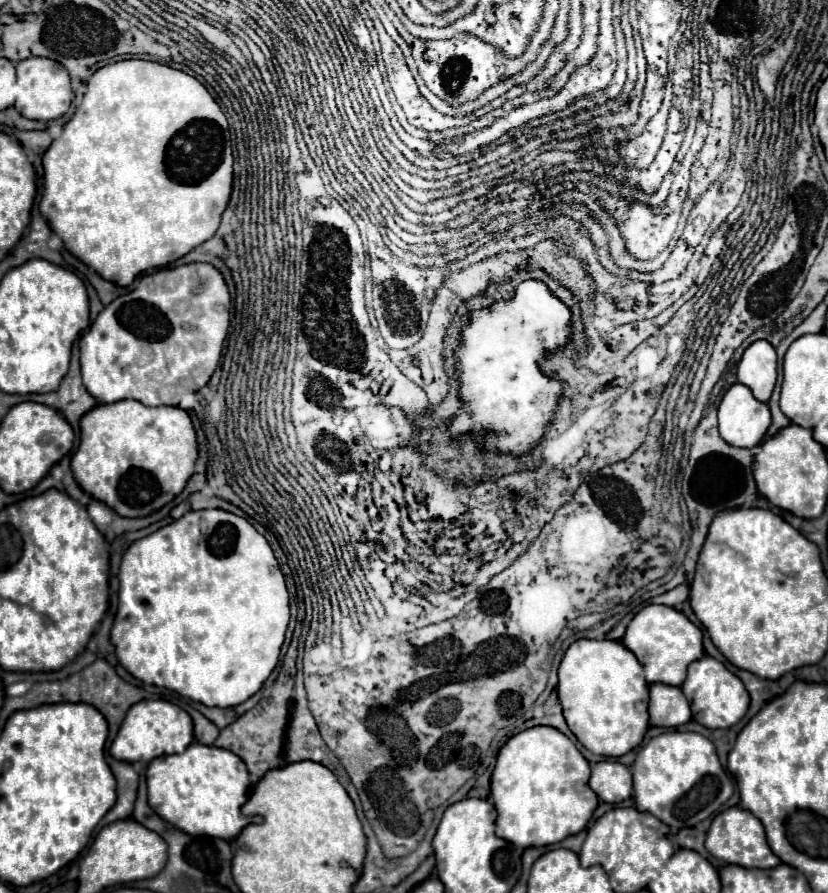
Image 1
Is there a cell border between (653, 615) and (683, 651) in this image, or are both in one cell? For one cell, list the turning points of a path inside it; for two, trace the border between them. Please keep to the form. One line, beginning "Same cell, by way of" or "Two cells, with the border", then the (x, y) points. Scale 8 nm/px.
Same cell, by way of (659, 631), (682, 649)

